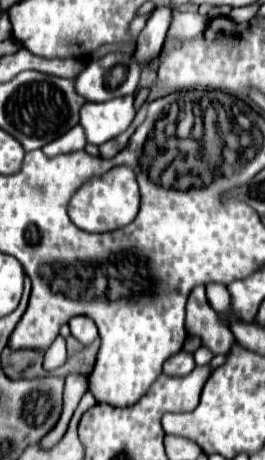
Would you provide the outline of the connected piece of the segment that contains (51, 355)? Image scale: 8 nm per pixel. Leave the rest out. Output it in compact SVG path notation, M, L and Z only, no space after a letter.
M58 335L49 350L46 351L43 367L46 370L53 370L65 363L67 358L66 340Z

